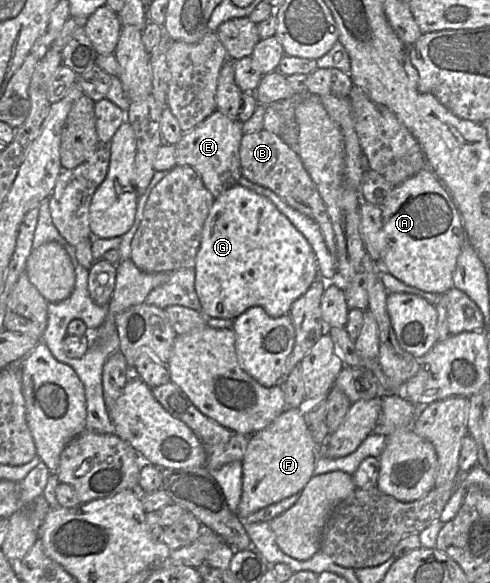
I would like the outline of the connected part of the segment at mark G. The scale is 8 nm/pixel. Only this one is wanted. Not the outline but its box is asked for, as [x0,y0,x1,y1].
[194,184,319,319]

